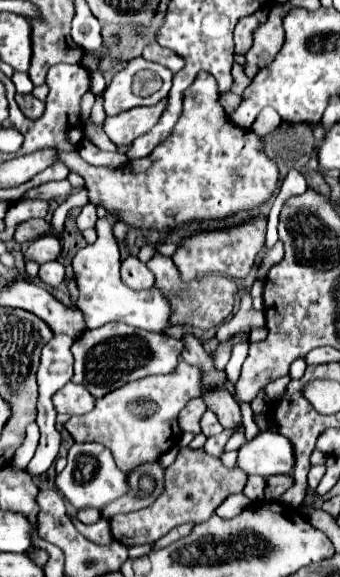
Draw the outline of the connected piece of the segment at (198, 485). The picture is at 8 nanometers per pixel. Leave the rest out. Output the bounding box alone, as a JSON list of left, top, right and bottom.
[110,447,246,547]

